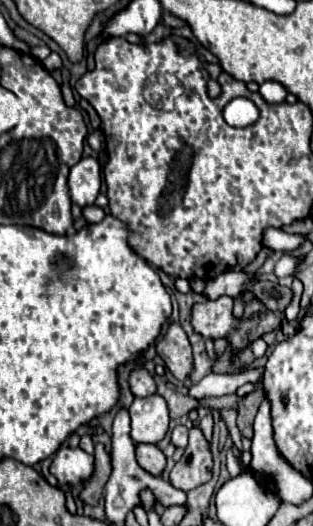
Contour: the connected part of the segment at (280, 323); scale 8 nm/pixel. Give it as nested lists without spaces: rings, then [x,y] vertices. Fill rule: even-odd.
[[[220,296],[218,300],[204,300],[204,302],[200,302],[200,304],[194,304],[194,306],[192,306],[192,326],[194,326],[194,332],[198,332],[198,334],[204,336],[204,338],[212,338],[212,340],[226,338],[228,344],[230,344],[232,350],[234,350],[232,360],[236,360],[236,352],[248,348],[254,340],[262,338],[262,336],[268,334],[268,332],[282,330],[286,336],[294,334],[292,324],[286,322],[286,318],[284,318],[282,312],[276,312],[276,320],[270,318],[270,312],[252,316],[252,318],[248,318],[248,320],[234,318],[234,314],[232,314],[232,298],[230,298],[230,296]]]

